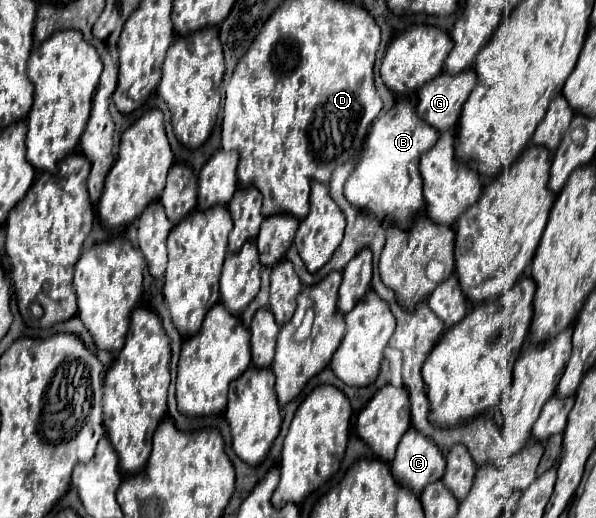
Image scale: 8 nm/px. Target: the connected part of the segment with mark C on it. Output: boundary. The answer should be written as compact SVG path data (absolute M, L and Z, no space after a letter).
M409 428L399 442L397 456L391 462L391 472L399 484L407 484L407 488L419 496L427 484L443 478L445 458L431 438Z

